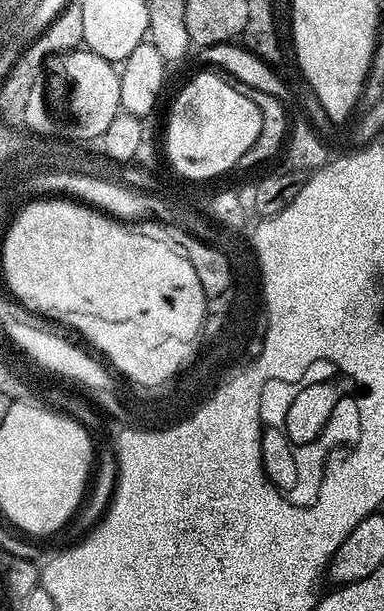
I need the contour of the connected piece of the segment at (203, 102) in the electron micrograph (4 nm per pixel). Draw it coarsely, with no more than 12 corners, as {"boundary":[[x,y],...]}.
{"boundary":[[205,69],[174,97],[163,149],[213,181],[261,136],[252,94]]}

